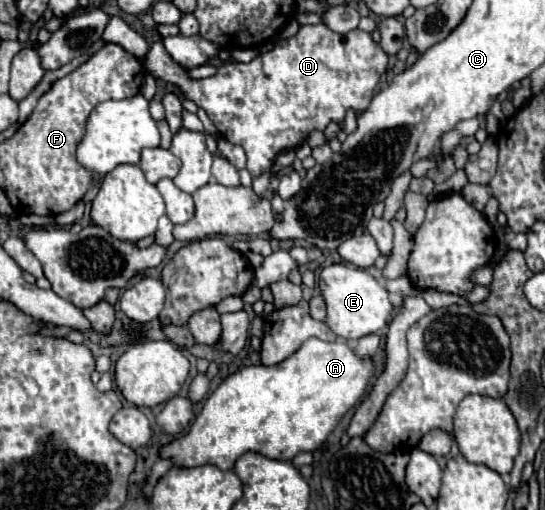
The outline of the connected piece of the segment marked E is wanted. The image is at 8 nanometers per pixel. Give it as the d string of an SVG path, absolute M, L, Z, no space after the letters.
M339 263L325 267L319 275L319 289L327 303L327 325L337 337L347 341L357 341L365 335L377 333L387 325L393 311L387 289L369 271L355 265Z

